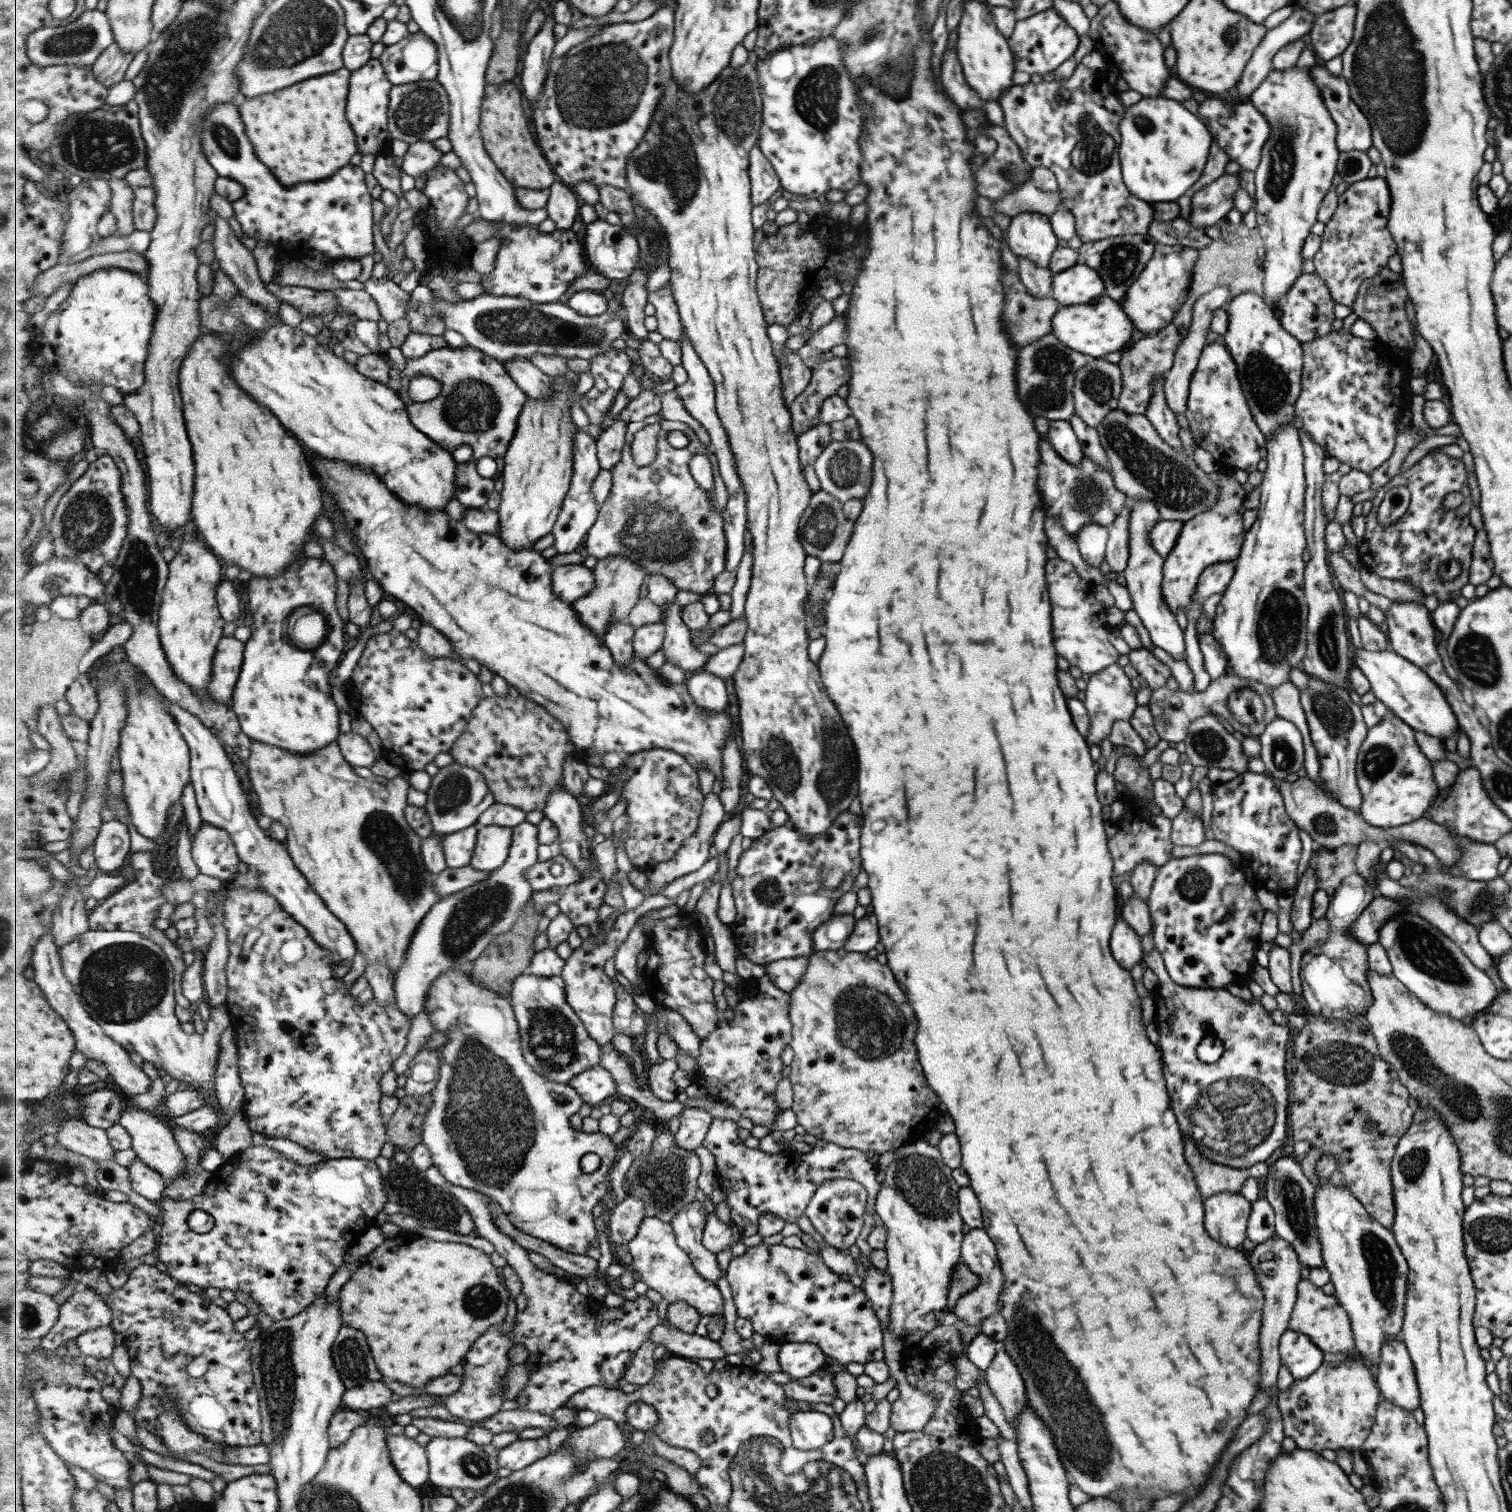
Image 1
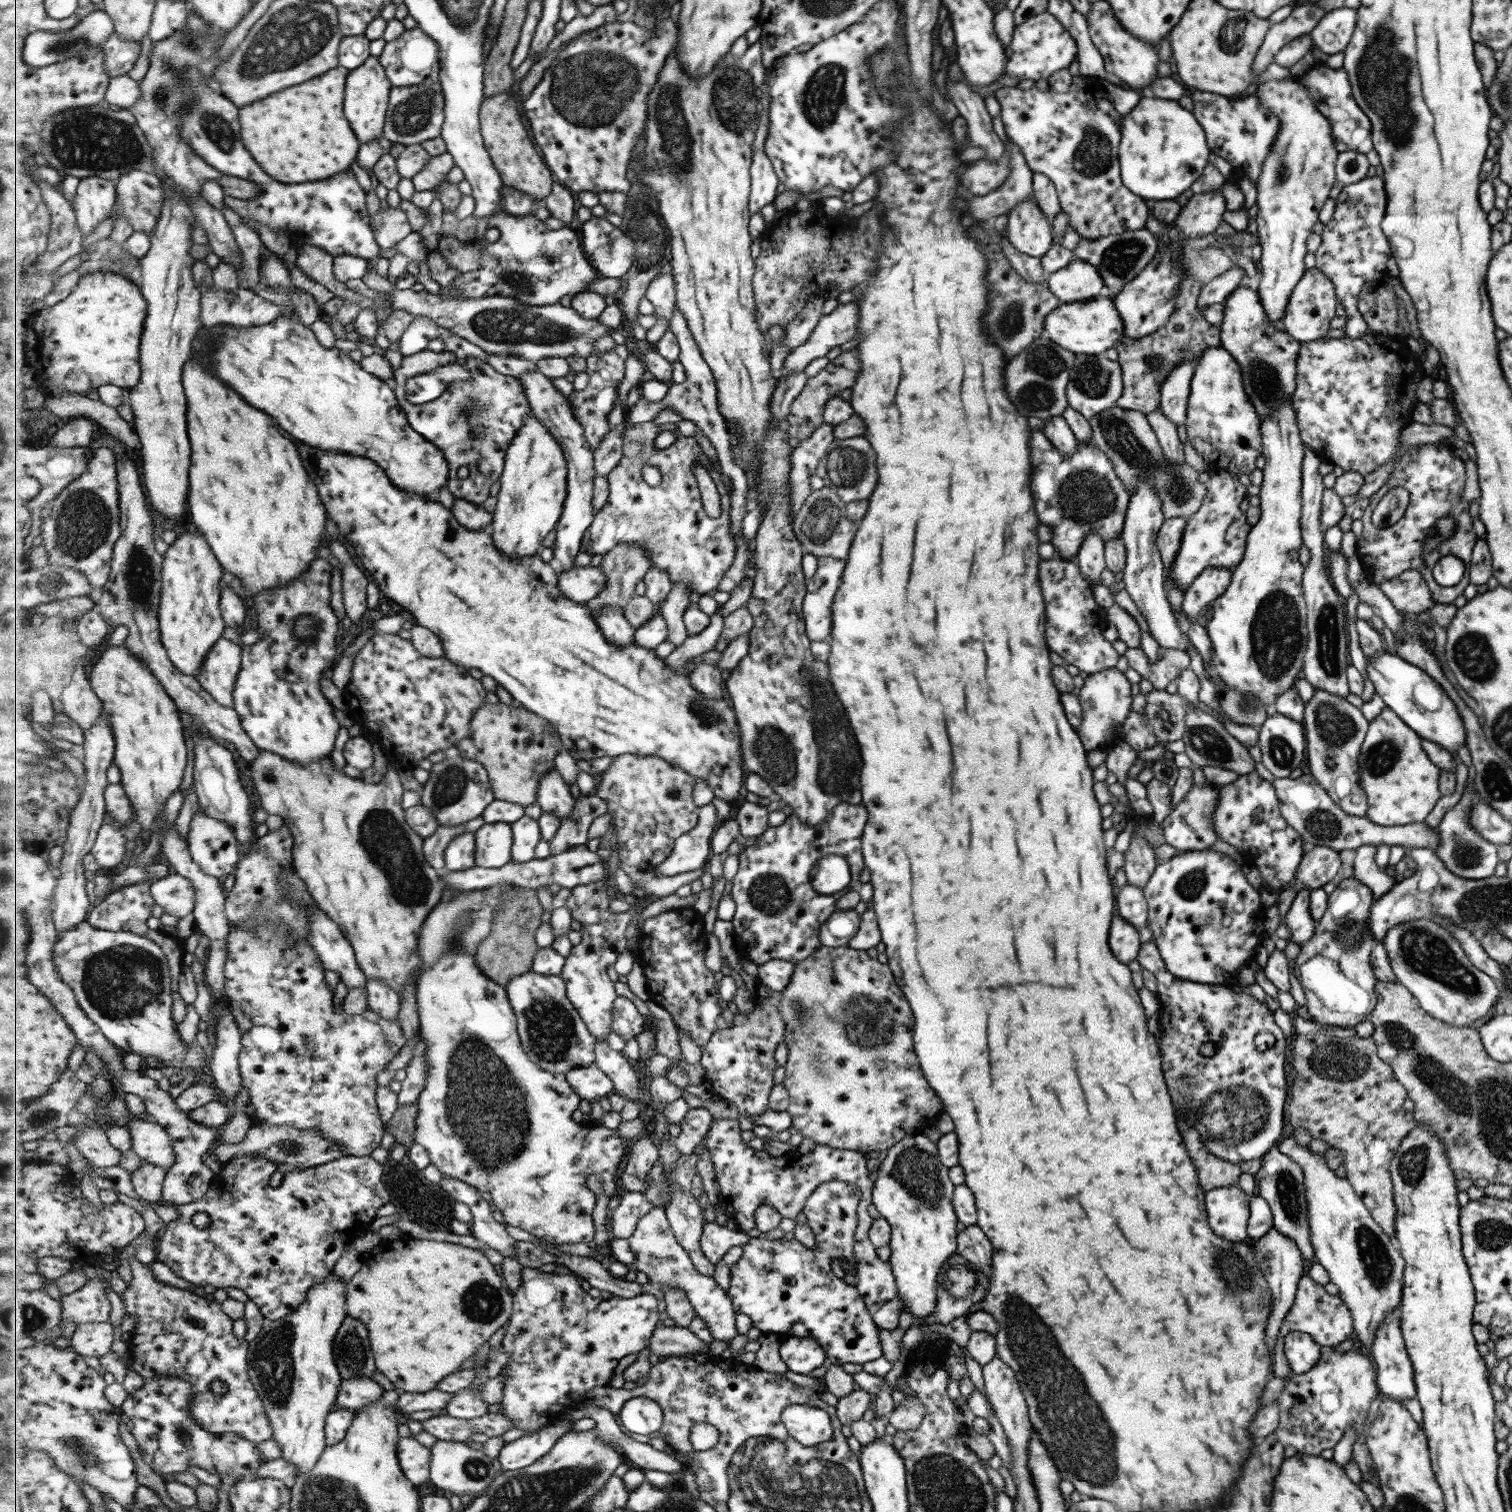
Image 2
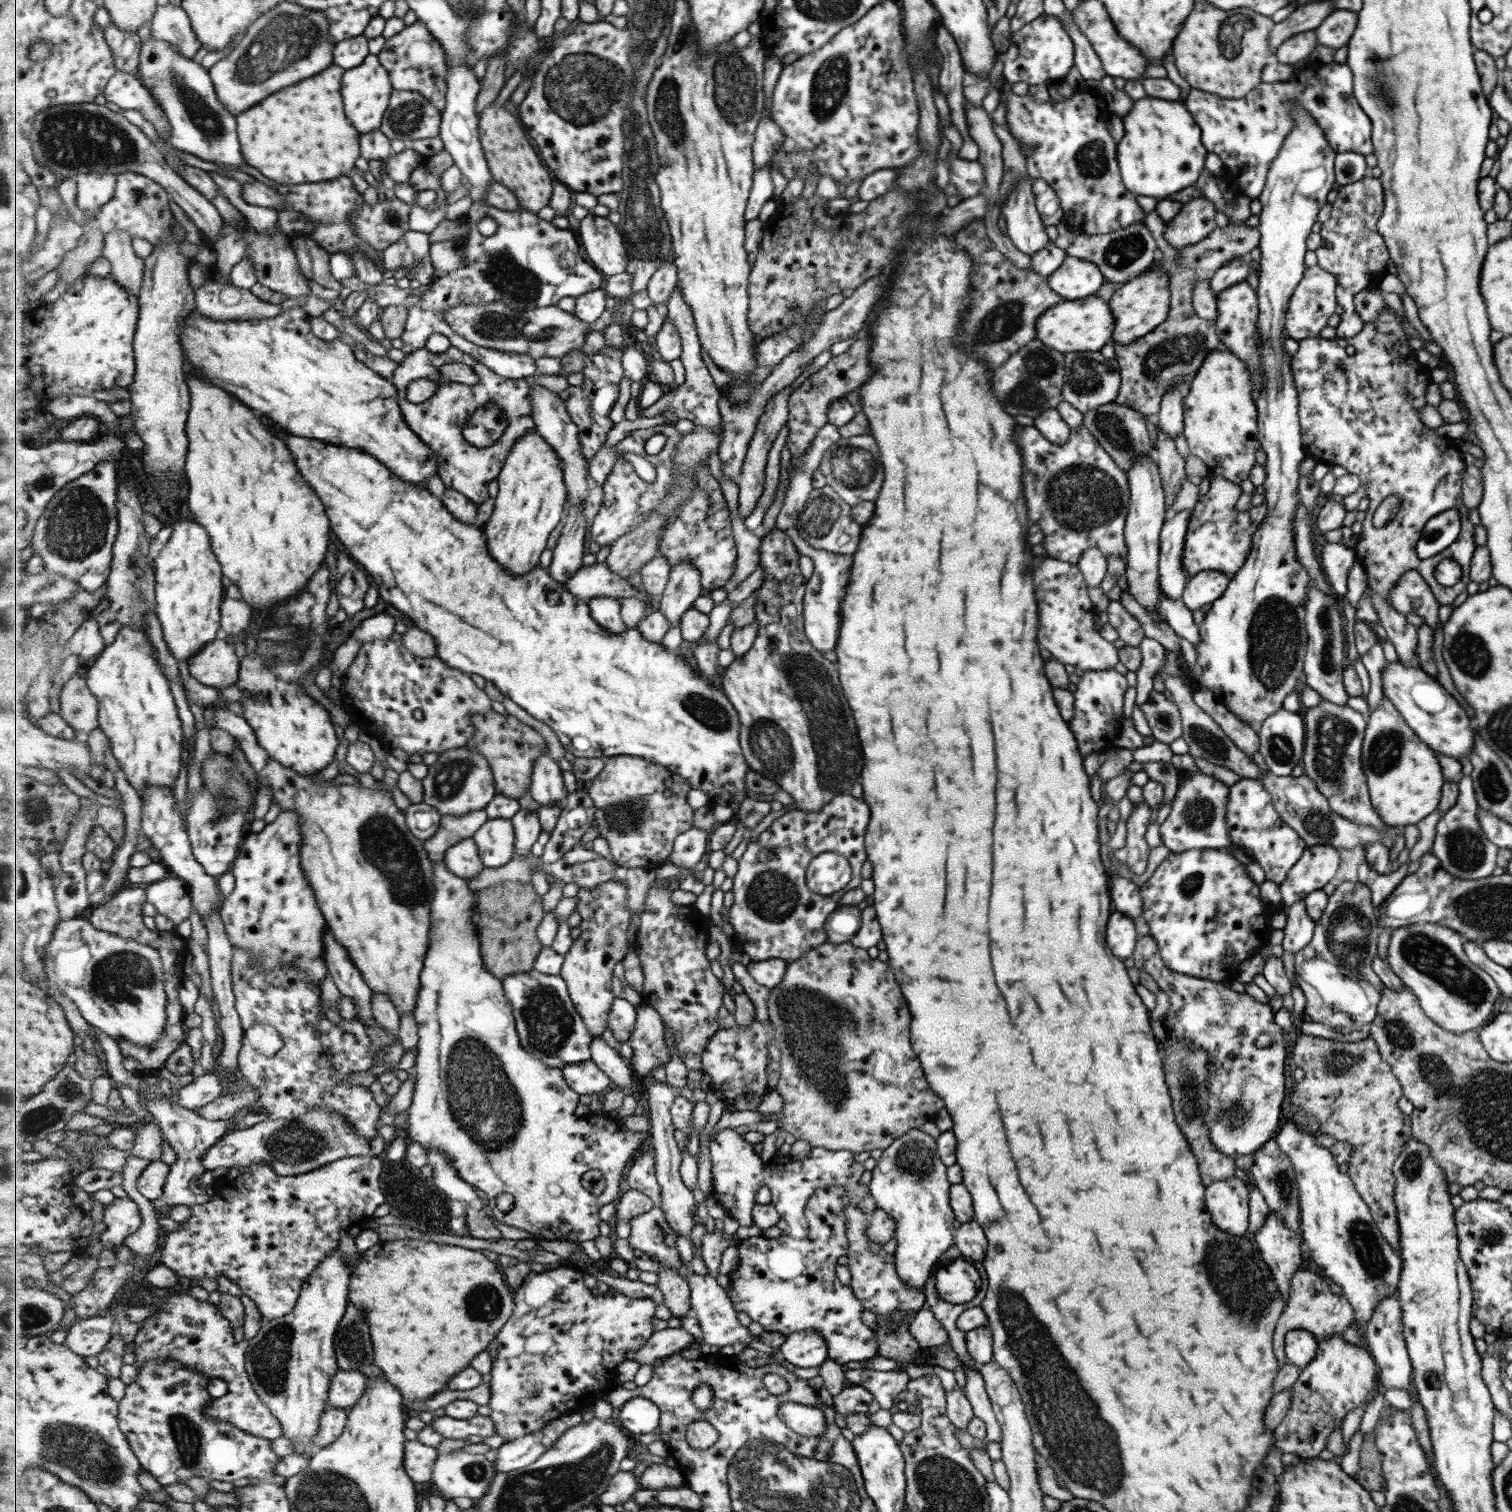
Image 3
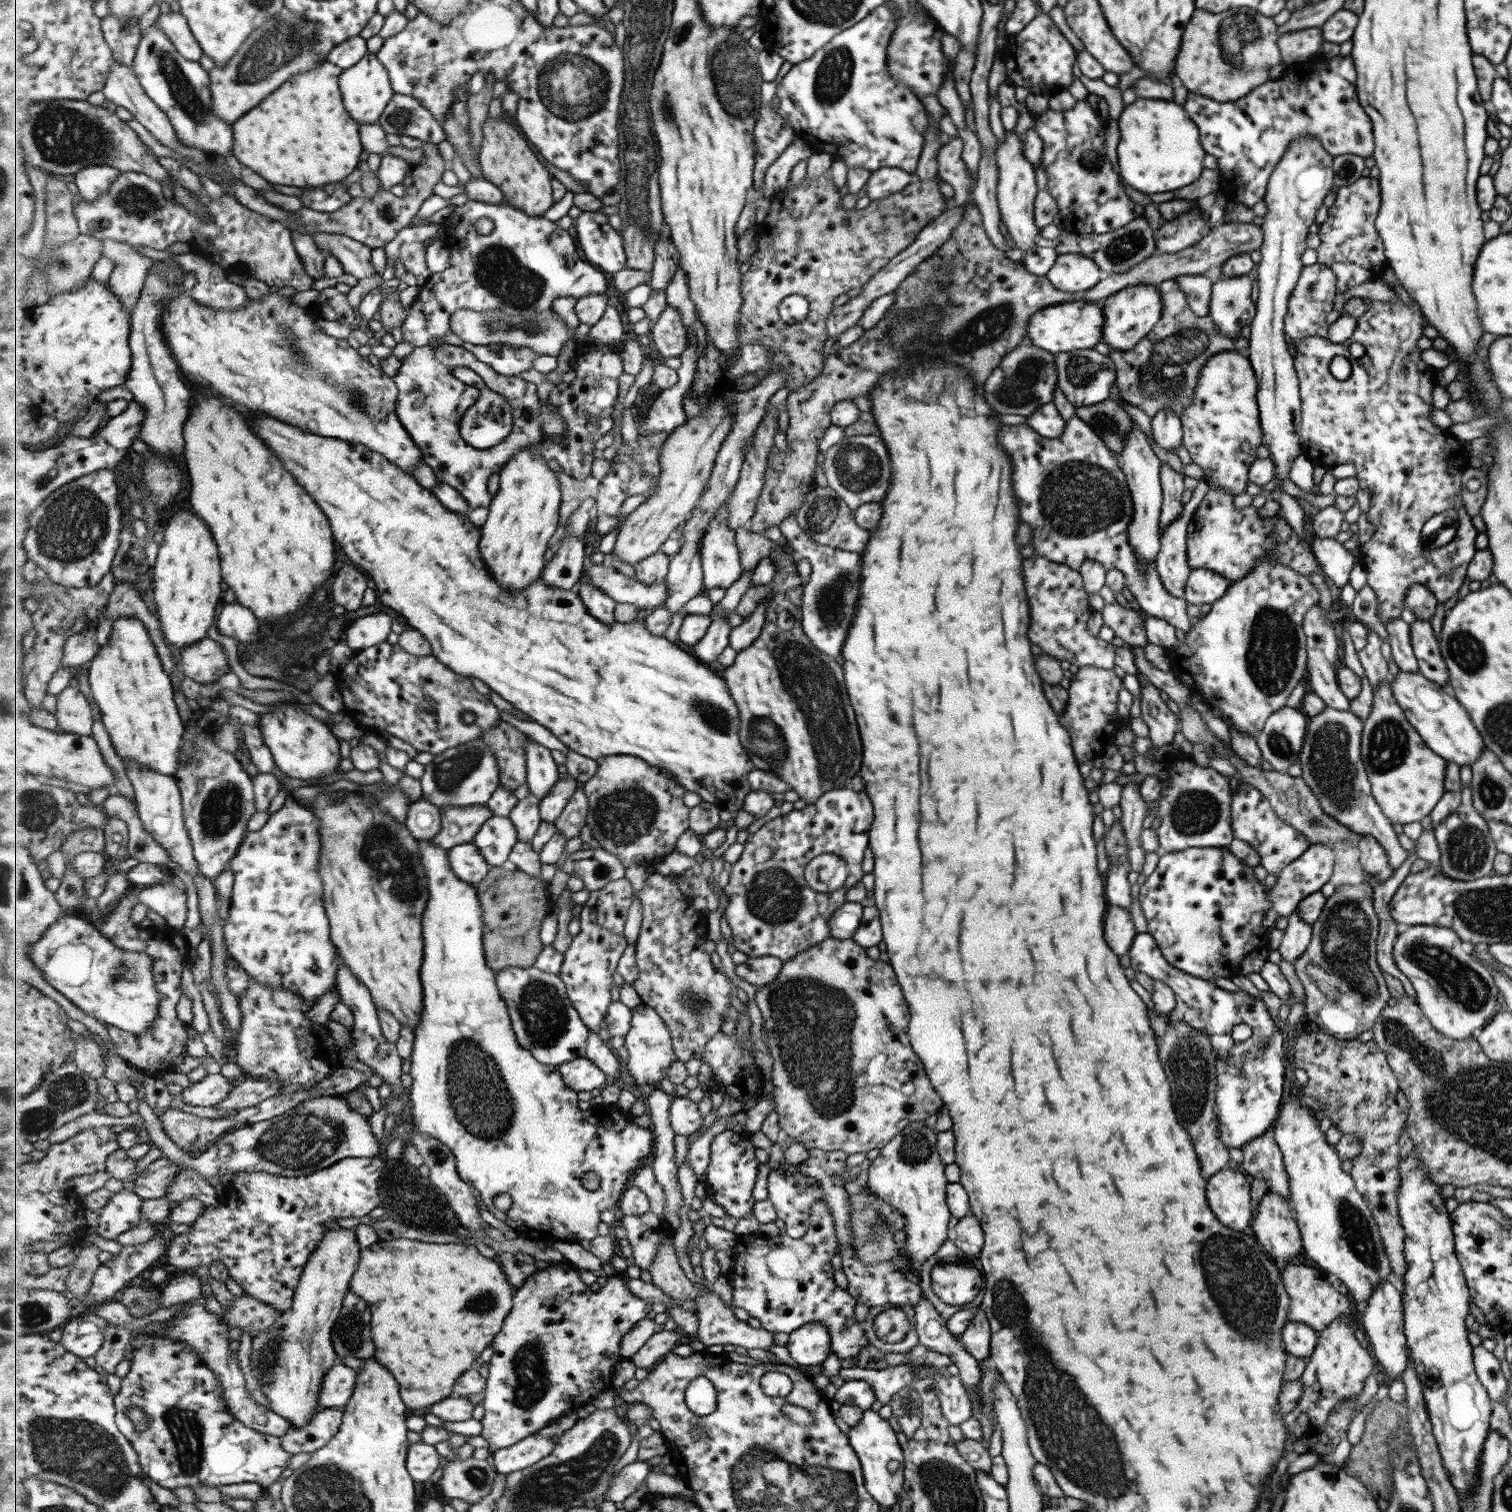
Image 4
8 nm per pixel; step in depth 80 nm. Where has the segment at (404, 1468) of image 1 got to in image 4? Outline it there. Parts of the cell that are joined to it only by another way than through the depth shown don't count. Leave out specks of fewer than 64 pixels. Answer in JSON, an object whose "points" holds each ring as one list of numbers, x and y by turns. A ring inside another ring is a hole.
{"points":[[423,1441,411,1443,408,1452,408,1472,419,1482,431,1480,433,1472,437,1472,441,1466,441,1456,437,1454,434,1445]]}

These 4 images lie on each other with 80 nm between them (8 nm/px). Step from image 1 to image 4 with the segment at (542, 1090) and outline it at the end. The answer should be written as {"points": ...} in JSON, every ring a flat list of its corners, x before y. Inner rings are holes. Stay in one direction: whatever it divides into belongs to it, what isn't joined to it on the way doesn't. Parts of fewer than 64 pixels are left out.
{"points":[[421,841,421,858,422,863,429,881,429,900,424,912,424,964,423,968,421,969,421,980,422,984,424,985,424,1014,422,1014,422,1021,420,1026,416,1028,416,1042,414,1044,414,1051,411,1058,411,1069,410,1069,410,1076,412,1077,412,1085,410,1086,410,1102,412,1103,411,1110,411,1122,413,1122,413,1130,421,1131,422,1133,429,1134,430,1137,435,1137,437,1140,446,1144,452,1151,453,1154,456,1156,456,1165,458,1168,458,1173,460,1174,461,1179,466,1183,471,1185,473,1188,477,1189,482,1196,481,1204,485,1205,485,1208,489,1210,496,1218,500,1221,506,1223,511,1229,515,1230,518,1233,518,1237,523,1237,527,1240,533,1240,535,1243,554,1243,558,1240,558,1242,570,1242,571,1244,579,1244,581,1240,589,1240,592,1241,599,1236,599,1232,597,1232,597,1228,599,1228,599,1224,601,1224,601,1216,603,1216,603,1212,605,1210,614,1211,617,1206,615,1206,615,1202,619,1204,619,1200,623,1198,623,1192,626,1192,625,1184,629,1182,629,1178,631,1178,631,1174,637,1170,637,1168,641,1168,641,1164,645,1162,645,1158,649,1156,649,1152,654,1150,655,1147,655,1134,652,1131,651,1127,643,1128,641,1126,637,1126,637,1124,633,1124,632,1122,632,1115,629,1111,621,1111,619,1109,613,1109,612,1111,605,1111,604,1109,600,1108,593,1108,590,1109,589,1112,581,1110,579,1108,579,1098,577,1098,577,1091,573,1090,567,1084,565,1084,564,1076,561,1074,561,1071,558,1067,550,1066,547,1064,543,1064,540,1060,537,1060,536,1057,533,1056,533,1053,526,1049,524,1046,520,1044,518,1040,518,1036,516,1035,516,1029,513,1028,512,1023,512,1016,509,1014,508,1011,508,1004,505,1002,503,996,501,996,501,990,497,987,497,972,495,972,489,965,486,956,486,952,484,949,484,908,481,904,481,899,478,893,478,890,474,885,469,883,468,881,461,880,461,877,456,875,456,872,452,868,451,860,449,857,449,851,445,848,437,848,433,841],[589,1172,595,1172,600,1177,600,1187,597,1190,587,1190,585,1186,583,1186,583,1176,585,1174,589,1174],[500,1194,508,1194,512,1199,512,1205,509,1210,506,1212,501,1212,497,1206,495,1206,495,1198]]}

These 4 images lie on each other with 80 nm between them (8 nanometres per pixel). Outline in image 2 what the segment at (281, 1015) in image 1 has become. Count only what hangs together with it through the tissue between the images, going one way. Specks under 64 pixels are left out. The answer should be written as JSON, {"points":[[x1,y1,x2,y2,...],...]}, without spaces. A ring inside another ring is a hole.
{"points":[[270,920,268,924,258,926,256,930,252,931,246,926,234,926,228,936,228,959,225,965,226,974,226,989,227,1002,229,1008,236,1016,239,1023,243,1048,240,1052,240,1071,242,1074,242,1084,247,1088,250,1094,250,1105,253,1108,251,1118,257,1125,293,1125,299,1130,303,1129,319,1129,324,1137,333,1139,337,1144,343,1145,346,1148,346,1155,349,1156,369,1156,383,1140,383,1134,387,1130,387,1124,383,1123,381,1116,379,1116,379,1108,377,1108,377,1074,381,1070,385,1070,385,1066,401,1052,401,1048,407,1044,408,1038,403,1032,400,1020,387,1020,381,1018,381,1015,370,1007,363,1012,363,1014,349,1014,344,1006,340,1006,341,1012,335,1010,333,1006,333,991,327,988,325,982,325,967,322,960,318,956,318,952,309,943,308,940,304,942,294,942,292,940,292,930,288,929,286,924,278,922,278,920]]}

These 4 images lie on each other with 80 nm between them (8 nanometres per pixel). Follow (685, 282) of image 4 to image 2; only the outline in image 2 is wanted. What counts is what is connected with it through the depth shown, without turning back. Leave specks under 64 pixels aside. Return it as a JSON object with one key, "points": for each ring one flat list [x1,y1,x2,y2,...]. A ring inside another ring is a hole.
{"points":[[679,307,674,308,674,313,670,320,670,329,677,335,678,341,680,342,681,355,679,361,684,365,687,372,685,382,682,382,680,385,670,384,669,392,659,401,653,400,649,402,641,397,633,408,625,412,625,420,631,421,633,424,651,422,657,418,661,410,672,408,685,420,691,420,699,429,704,431,711,439,713,446,718,450,718,457,720,458,723,472,732,484,730,517,732,518,732,531,736,538,735,534,737,534,737,532,743,535,743,519,748,513,749,508,751,508,749,497,747,497,749,485,746,470,744,466,736,463,732,453,730,441,732,436,728,429,728,422,720,409,717,380,713,376,709,364,705,362,703,354,701,354,700,346,695,340,695,335,689,326,687,317]]}

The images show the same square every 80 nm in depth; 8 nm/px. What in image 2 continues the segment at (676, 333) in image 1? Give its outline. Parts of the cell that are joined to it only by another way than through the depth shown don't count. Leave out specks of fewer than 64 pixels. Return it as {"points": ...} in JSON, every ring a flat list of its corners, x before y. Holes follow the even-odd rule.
{"points":[[661,273,658,277,655,277,646,294,646,298,656,308,656,314,668,321,667,331,670,329,670,320,674,308,678,307,676,287,677,284,673,273]]}

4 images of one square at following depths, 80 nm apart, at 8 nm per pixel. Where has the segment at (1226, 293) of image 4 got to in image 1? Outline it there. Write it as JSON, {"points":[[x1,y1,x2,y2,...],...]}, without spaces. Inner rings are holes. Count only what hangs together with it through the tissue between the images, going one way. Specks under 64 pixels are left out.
{"points":[[1237,294,1227,302,1224,311,1227,313,1227,326,1220,342,1235,363,1247,408,1259,430,1266,439,1269,433,1285,425,1296,425,1294,402,1300,395,1303,368,1300,342,1283,330,1272,307,1257,294]]}

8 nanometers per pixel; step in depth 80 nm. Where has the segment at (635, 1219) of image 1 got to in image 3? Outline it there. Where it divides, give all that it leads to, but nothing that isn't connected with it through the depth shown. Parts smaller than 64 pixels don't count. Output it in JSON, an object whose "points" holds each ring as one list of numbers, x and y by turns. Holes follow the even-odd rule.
{"points":[[627,1189,627,1192,623,1194,621,1201,616,1205,616,1225,615,1235,617,1239,628,1239,631,1232,631,1220,651,1212,651,1210,657,1207,655,1201,651,1199,647,1194,635,1189]]}

